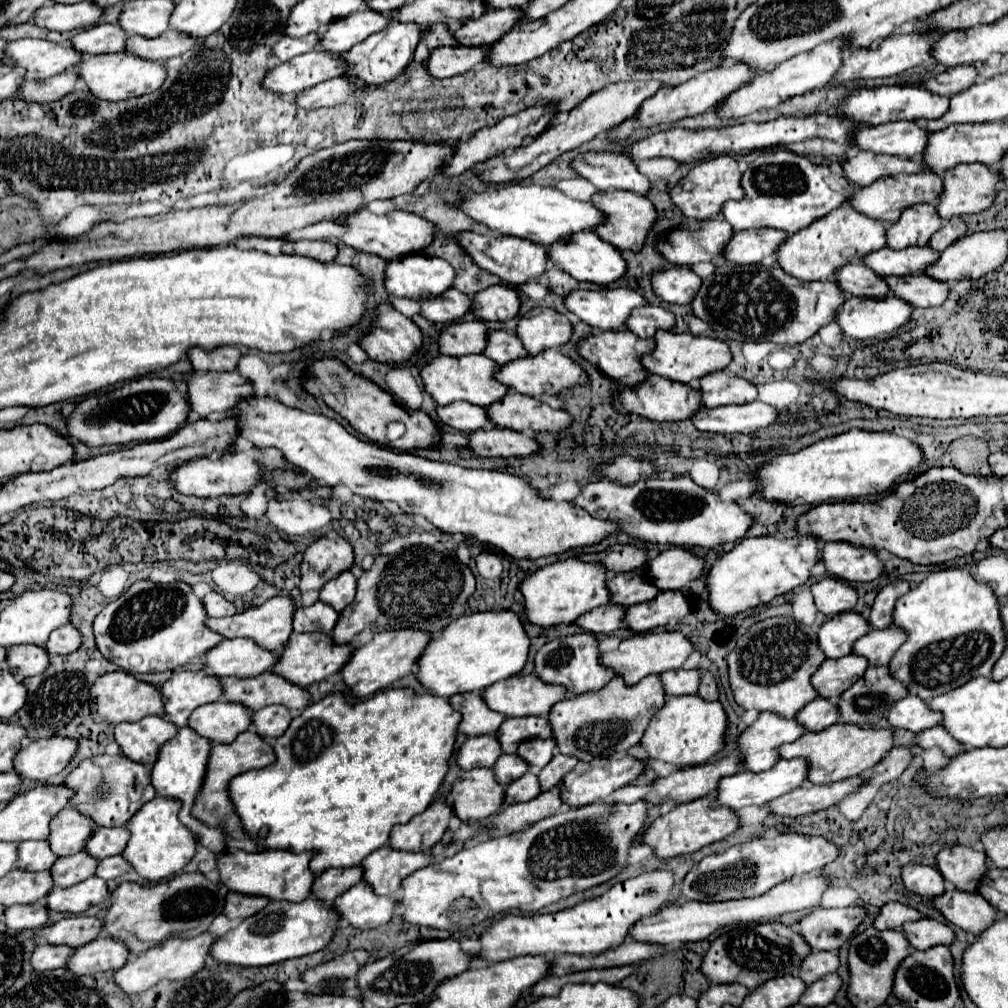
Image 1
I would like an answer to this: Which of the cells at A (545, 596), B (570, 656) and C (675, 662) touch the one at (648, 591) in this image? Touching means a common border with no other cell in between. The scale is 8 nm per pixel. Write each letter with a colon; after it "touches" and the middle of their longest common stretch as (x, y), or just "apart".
A: touches (607, 587)
B: apart
C: apart

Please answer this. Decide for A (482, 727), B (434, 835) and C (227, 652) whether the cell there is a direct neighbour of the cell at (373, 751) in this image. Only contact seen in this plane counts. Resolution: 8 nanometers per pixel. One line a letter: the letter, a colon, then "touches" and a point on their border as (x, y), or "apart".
A: touches (457, 712)
B: touches (409, 820)
C: apart

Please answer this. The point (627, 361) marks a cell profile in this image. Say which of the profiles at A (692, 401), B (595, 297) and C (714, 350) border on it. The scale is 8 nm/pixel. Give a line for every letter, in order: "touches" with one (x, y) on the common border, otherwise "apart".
A: touches (636, 384)
B: touches (611, 330)
C: touches (648, 354)

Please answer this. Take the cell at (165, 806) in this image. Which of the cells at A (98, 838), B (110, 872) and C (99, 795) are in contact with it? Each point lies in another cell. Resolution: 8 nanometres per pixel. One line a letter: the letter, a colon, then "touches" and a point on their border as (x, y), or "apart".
A: touches (127, 839)
B: touches (125, 861)
C: touches (140, 808)

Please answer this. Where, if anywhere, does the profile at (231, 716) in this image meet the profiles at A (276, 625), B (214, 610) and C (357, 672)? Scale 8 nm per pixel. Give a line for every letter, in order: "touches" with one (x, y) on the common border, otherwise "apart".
A: apart
B: apart
C: apart

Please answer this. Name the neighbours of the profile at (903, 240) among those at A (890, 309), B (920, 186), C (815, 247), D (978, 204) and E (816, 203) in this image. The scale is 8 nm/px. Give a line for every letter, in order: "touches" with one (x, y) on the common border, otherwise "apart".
A: apart
B: touches (911, 206)
C: touches (886, 235)
D: touches (939, 213)
E: apart

